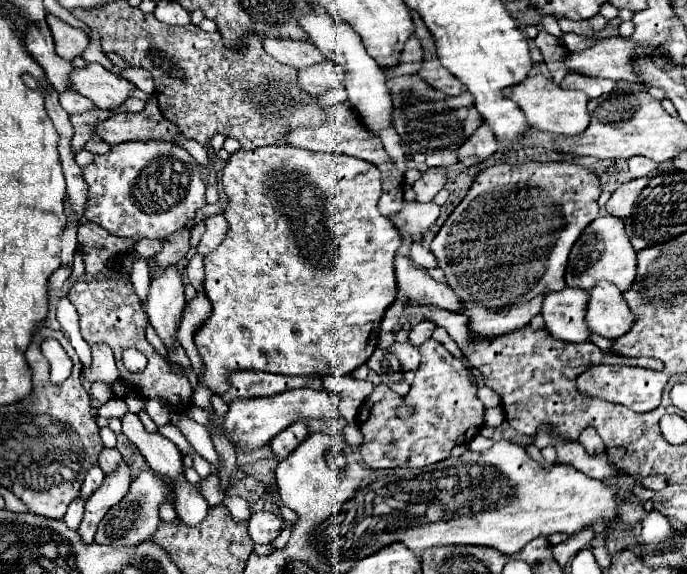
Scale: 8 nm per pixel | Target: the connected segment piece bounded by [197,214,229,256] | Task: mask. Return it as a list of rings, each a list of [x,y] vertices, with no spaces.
[[[213,214],[213,216],[209,216],[205,220],[205,226],[207,226],[205,228],[205,234],[203,234],[203,238],[201,238],[199,246],[197,246],[197,252],[203,254],[203,256],[207,256],[211,250],[215,250],[221,244],[221,240],[227,234],[229,224],[223,218],[223,214]]]

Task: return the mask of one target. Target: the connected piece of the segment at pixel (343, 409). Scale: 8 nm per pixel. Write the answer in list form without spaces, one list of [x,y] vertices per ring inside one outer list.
[[[341,398],[341,400],[339,400],[339,412],[341,412],[341,416],[343,416],[347,422],[353,422],[355,416],[357,416],[359,404],[361,404],[361,402],[357,402],[357,400]]]

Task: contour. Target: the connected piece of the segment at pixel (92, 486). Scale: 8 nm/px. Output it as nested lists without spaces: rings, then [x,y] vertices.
[[[93,466],[89,472],[87,472],[87,476],[85,476],[85,480],[83,480],[83,486],[81,486],[81,494],[85,496],[85,498],[89,498],[99,486],[101,486],[101,482],[103,482],[103,478],[105,478],[105,474],[103,474],[103,470],[99,468],[99,466]]]

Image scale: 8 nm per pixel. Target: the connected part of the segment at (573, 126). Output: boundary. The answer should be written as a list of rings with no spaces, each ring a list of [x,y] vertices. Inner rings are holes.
[[[543,74],[527,78],[519,86],[515,84],[511,88],[507,88],[505,96],[509,100],[513,100],[515,104],[519,104],[519,108],[523,108],[523,114],[527,116],[527,122],[531,128],[537,128],[543,132],[553,132],[553,134],[575,136],[575,134],[581,134],[589,126],[589,114],[587,114],[589,98],[583,92],[571,92],[571,90],[559,88]]]

